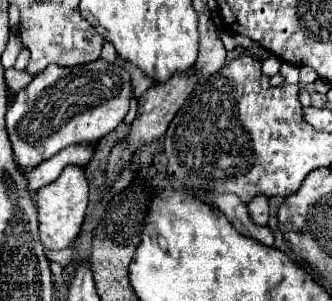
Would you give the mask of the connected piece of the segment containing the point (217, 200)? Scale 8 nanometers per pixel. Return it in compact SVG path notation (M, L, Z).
M208 194L208 200L228 216L228 220L234 224L234 228L240 234L256 238L268 246L274 246L274 236L272 236L270 228L268 226L256 226L254 220L250 218L248 206L242 204L236 194Z

